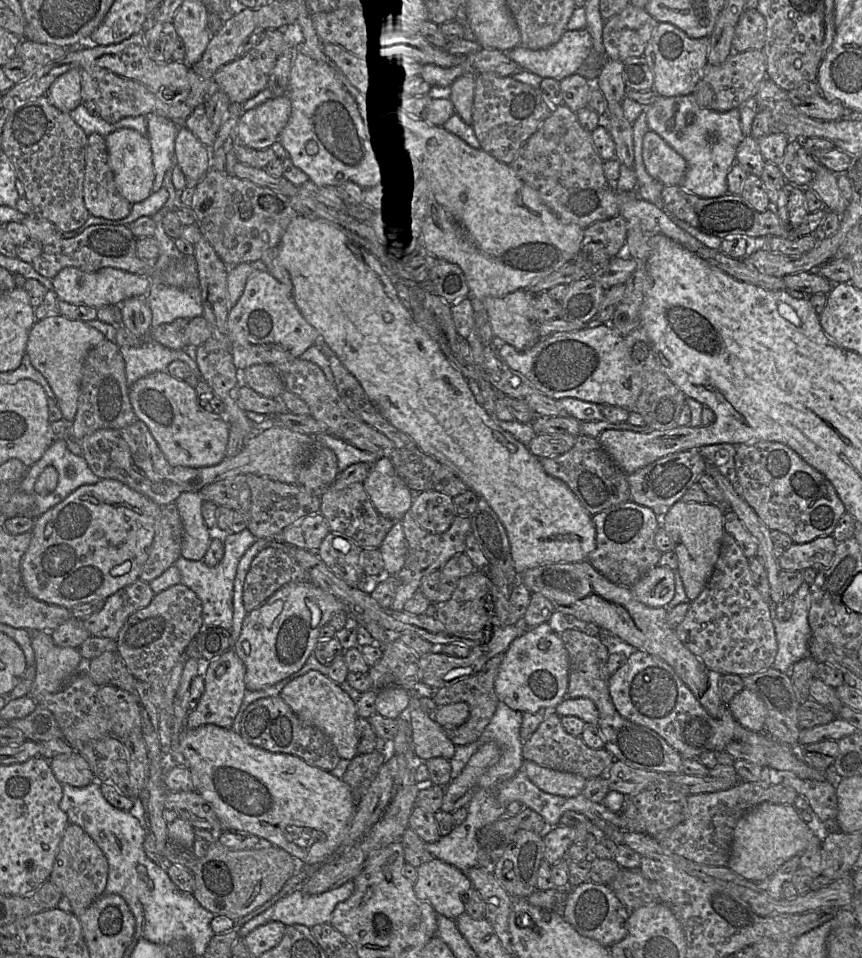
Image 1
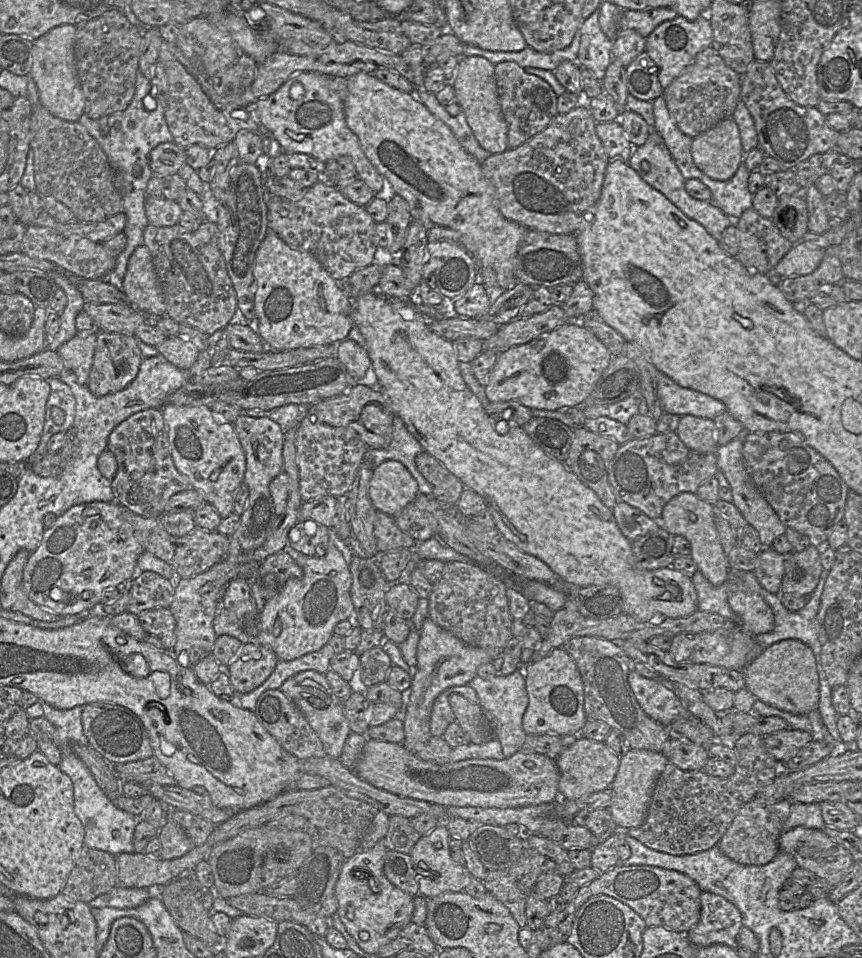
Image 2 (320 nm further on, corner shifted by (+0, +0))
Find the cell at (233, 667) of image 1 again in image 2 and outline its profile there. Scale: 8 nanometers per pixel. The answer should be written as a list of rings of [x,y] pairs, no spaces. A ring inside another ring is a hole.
[[[256,641],[242,645],[237,656],[227,666],[232,688],[238,694],[251,692],[270,676],[278,661],[269,647]]]

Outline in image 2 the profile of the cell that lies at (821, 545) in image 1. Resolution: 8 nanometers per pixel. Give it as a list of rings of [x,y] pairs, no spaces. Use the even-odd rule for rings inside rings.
[[[771,547],[763,548],[757,555],[753,573],[759,584],[768,592],[778,594],[787,563],[792,553],[779,554]]]

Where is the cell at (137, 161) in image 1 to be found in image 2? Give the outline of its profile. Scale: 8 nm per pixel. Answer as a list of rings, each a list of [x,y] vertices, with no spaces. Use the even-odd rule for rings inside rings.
[[[177,143],[159,144],[149,153],[149,164],[154,175],[164,178],[178,171],[186,163],[186,148]]]

